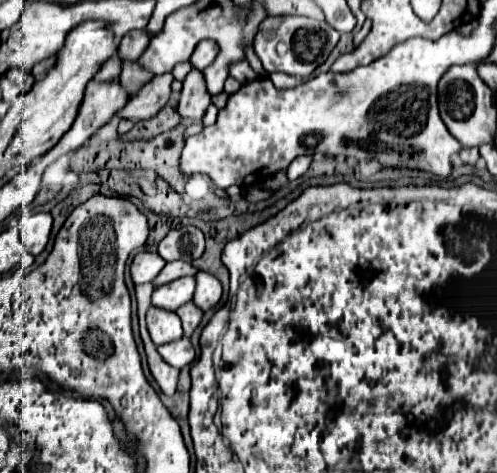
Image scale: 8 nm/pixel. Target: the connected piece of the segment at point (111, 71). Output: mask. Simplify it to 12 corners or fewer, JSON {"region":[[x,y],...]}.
{"region":[[115,55],[101,65],[93,79],[115,81],[121,75],[121,59]]}

